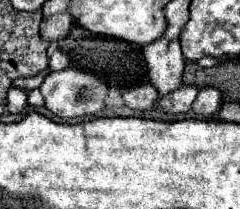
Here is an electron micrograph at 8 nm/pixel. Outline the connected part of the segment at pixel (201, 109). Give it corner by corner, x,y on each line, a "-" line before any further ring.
206,86
198,92
198,98
194,100
192,104
192,110
200,116
206,116
206,118
212,118
222,106
222,92
218,88
212,88
212,86

